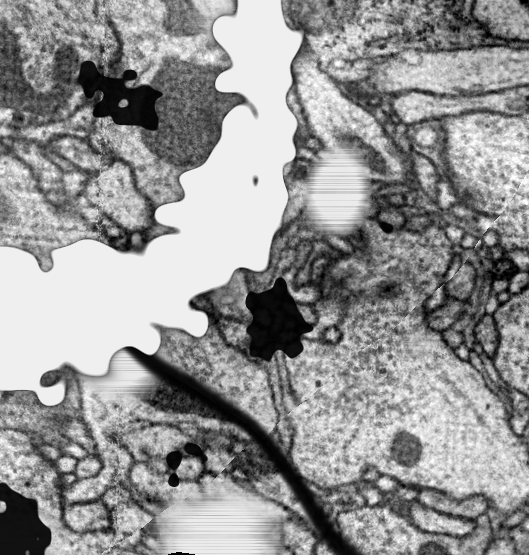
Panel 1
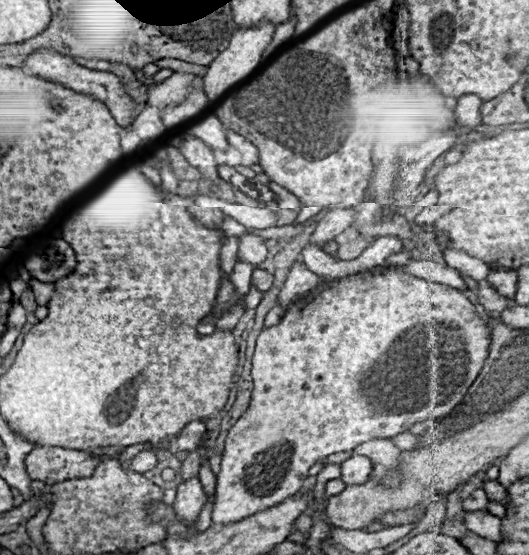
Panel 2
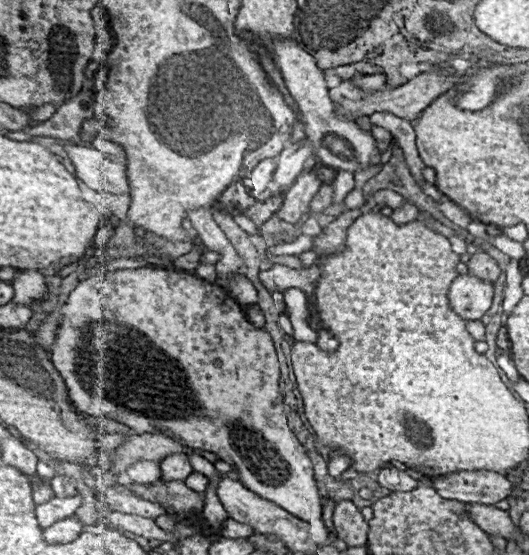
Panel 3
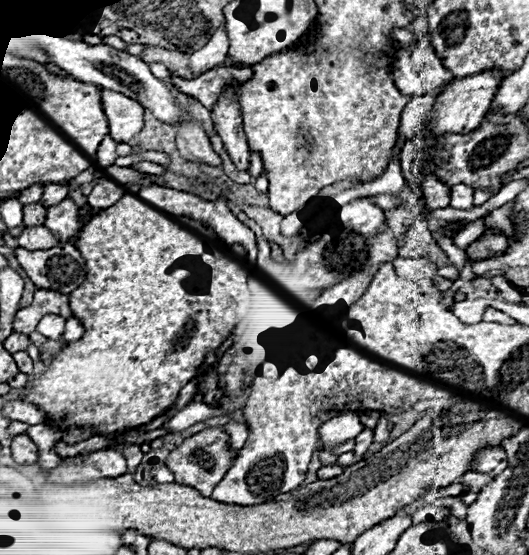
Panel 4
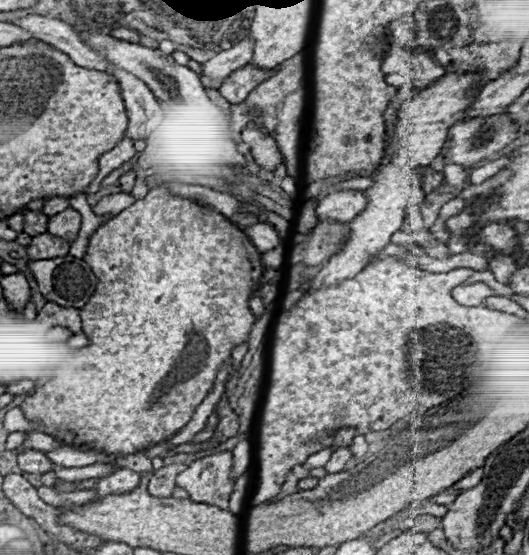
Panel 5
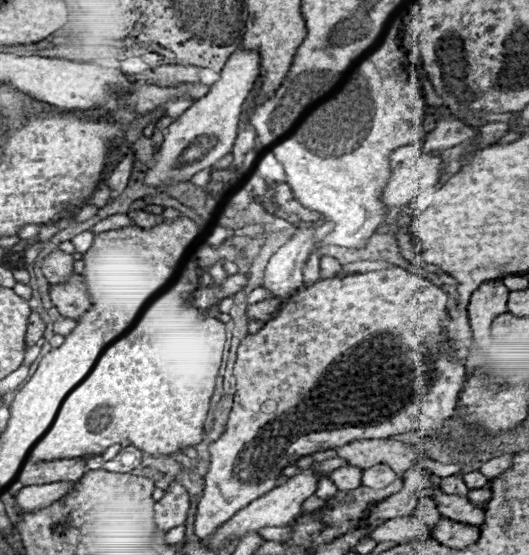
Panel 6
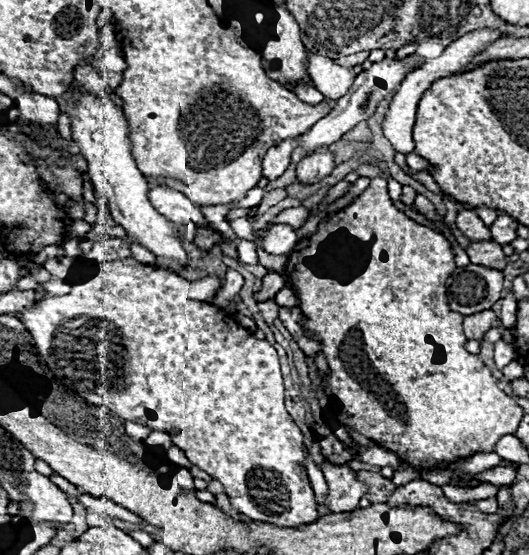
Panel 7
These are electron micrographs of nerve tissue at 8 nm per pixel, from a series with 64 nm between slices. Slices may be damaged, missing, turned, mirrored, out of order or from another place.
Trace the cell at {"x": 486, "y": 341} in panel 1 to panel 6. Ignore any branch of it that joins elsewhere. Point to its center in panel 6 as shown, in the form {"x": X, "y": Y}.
{"x": 35, "y": 332}

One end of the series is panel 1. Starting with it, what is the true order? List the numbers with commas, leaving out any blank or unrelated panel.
1, 6, 3, 2, 7, 5, 4

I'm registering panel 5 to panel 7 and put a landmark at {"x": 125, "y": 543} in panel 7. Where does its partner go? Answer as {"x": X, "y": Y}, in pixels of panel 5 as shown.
{"x": 391, "y": 550}

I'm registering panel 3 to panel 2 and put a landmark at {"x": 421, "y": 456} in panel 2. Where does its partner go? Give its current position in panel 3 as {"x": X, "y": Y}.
{"x": 112, "y": 449}

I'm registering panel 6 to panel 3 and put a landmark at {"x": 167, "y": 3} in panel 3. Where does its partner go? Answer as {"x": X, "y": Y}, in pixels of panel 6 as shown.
{"x": 372, "y": 25}

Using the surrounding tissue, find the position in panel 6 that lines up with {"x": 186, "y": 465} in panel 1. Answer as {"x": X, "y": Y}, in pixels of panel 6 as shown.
{"x": 350, "y": 476}

